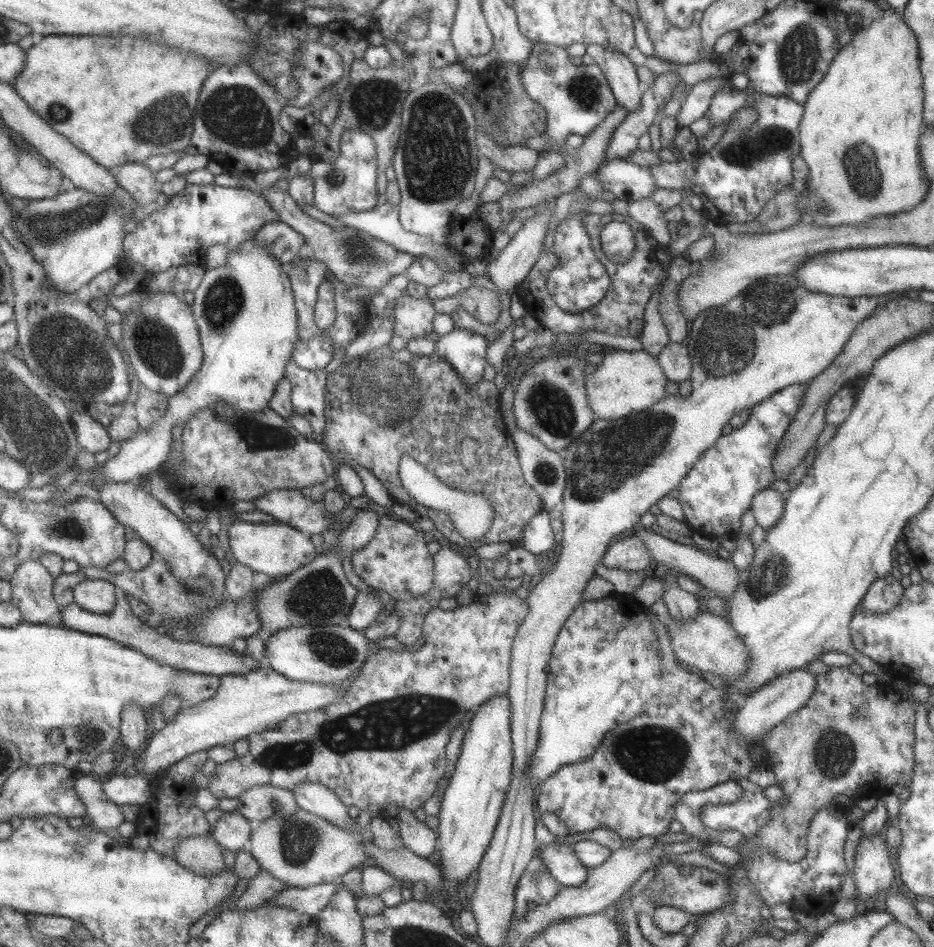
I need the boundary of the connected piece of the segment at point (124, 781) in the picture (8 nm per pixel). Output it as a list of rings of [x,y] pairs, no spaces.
[[[139,774],[134,776],[117,775],[103,779],[107,796],[119,805],[145,804],[151,795],[151,781]]]

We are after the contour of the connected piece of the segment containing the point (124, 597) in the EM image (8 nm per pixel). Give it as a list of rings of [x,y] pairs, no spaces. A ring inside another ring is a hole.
[[[118,588],[117,606],[115,606],[115,610],[105,614],[88,612],[77,603],[65,606],[63,609],[63,626],[89,634],[106,636],[111,640],[116,640],[144,653],[147,657],[157,660],[159,664],[168,664],[171,668],[194,672],[195,674],[211,674],[219,677],[223,675],[240,675],[252,671],[262,664],[246,653],[239,655],[225,646],[220,647],[195,641],[171,639],[165,634],[160,634],[157,629],[150,628],[138,620],[132,610],[128,595],[123,589]]]

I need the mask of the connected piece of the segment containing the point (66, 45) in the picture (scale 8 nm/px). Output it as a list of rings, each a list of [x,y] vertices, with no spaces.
[[[47,35],[38,44],[33,45],[28,51],[27,66],[21,76],[14,82],[16,92],[20,94],[42,119],[57,131],[59,135],[67,137],[74,146],[81,149],[85,154],[94,158],[99,164],[107,168],[123,166],[130,162],[142,163],[145,158],[155,154],[169,154],[169,152],[183,152],[192,139],[193,117],[196,110],[196,100],[200,95],[201,83],[209,74],[209,65],[203,59],[199,60],[192,52],[179,52],[174,48],[129,35],[119,37],[84,36],[84,35]]]

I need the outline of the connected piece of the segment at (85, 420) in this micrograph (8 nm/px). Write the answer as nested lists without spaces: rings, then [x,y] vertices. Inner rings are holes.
[[[75,412],[72,419],[74,420],[78,441],[85,451],[97,454],[97,452],[107,451],[107,448],[111,446],[108,427],[97,422],[93,415]]]

